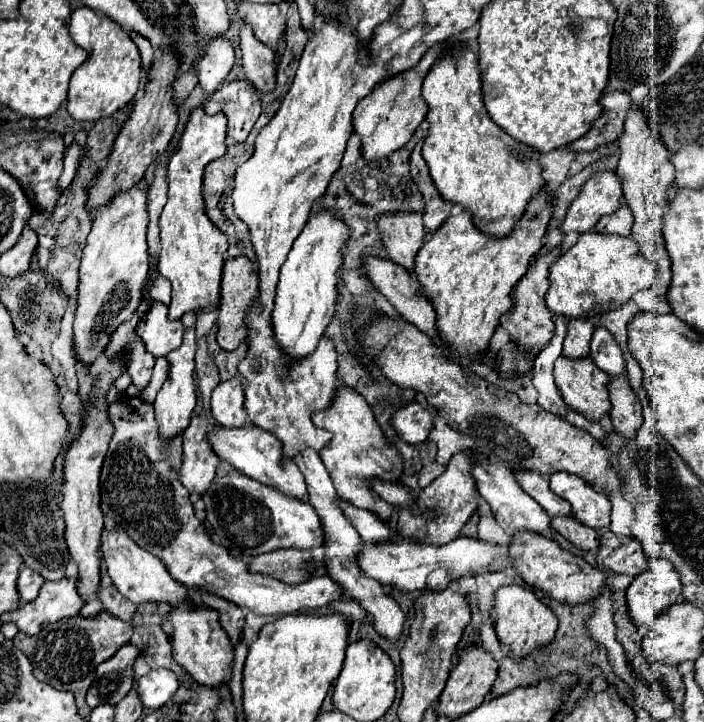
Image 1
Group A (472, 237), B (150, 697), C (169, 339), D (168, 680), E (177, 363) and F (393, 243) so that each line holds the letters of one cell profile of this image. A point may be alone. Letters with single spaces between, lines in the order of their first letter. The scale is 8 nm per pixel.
A
B D
C
E
F

